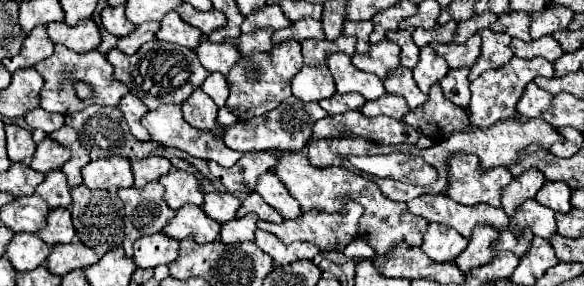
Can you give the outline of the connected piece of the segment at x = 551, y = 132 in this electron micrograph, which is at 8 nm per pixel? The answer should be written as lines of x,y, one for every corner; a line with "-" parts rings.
518,114
512,116
510,120
502,120
498,124
492,124
490,128
474,128
470,124
470,128
466,128
466,132
456,132
452,134
448,140
434,144
428,150
418,150
420,156
424,156
424,160
428,164
432,164
438,172
438,180
430,186
414,186
414,184
396,184
394,180
374,180
378,184
378,188
384,192
386,198
396,200
396,202
408,202
420,194
442,194
448,186
446,182
446,170
448,170
448,158
450,152
470,152
480,156
480,164
484,164
484,170
490,170
494,166
510,166
518,160
518,152
522,148
526,148
528,144
540,144
544,148
550,148
554,142
562,142
564,138
558,134
556,128
550,128
550,124
546,124
542,118
530,118
528,122
520,122

